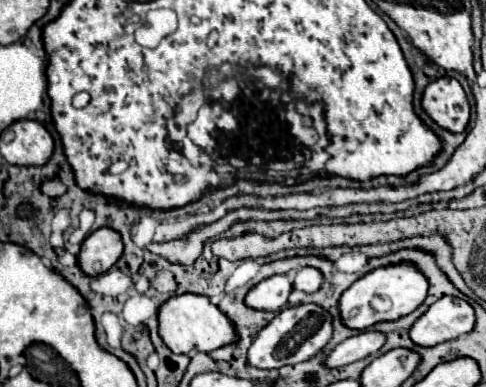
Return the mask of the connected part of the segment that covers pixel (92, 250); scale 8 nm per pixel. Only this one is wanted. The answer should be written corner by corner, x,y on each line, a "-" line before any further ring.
102,227
94,231
88,239
84,239
80,253
78,253
78,265
88,277
96,277
106,273
122,255
122,239
120,233
114,229

